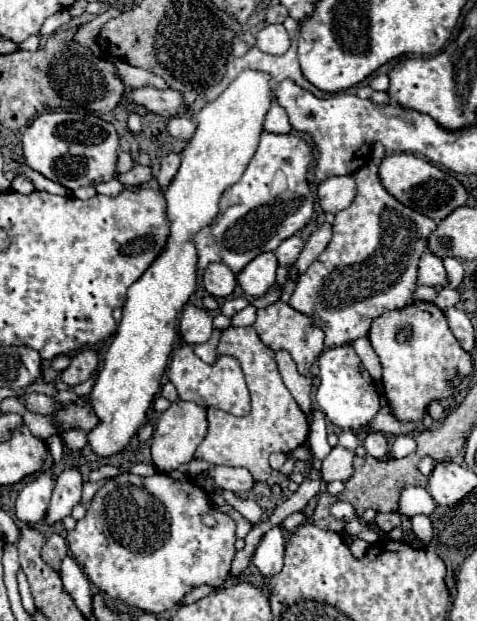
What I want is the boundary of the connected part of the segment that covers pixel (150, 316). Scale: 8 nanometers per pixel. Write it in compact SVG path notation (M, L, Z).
M246 70L216 100L208 102L196 114L198 128L182 150L182 164L180 164L174 180L162 190L164 198L166 198L166 218L170 222L170 234L168 234L166 246L156 256L156 260L150 264L150 268L128 288L122 322L120 322L118 332L106 352L104 366L96 378L96 384L90 392L90 404L96 412L96 416L100 418L100 424L88 432L88 442L98 456L112 456L128 446L130 438L136 434L140 424L146 420L146 412L150 408L150 402L154 400L154 394L160 390L160 378L164 374L168 356L170 356L174 340L176 340L178 310L182 310L182 306L188 302L188 298L196 290L198 250L194 246L194 236L202 228L206 228L214 222L214 216L218 216L218 200L220 200L222 192L242 178L250 158L254 156L254 152L258 148L264 116L270 108L268 80L270 80L270 76L264 72Z

